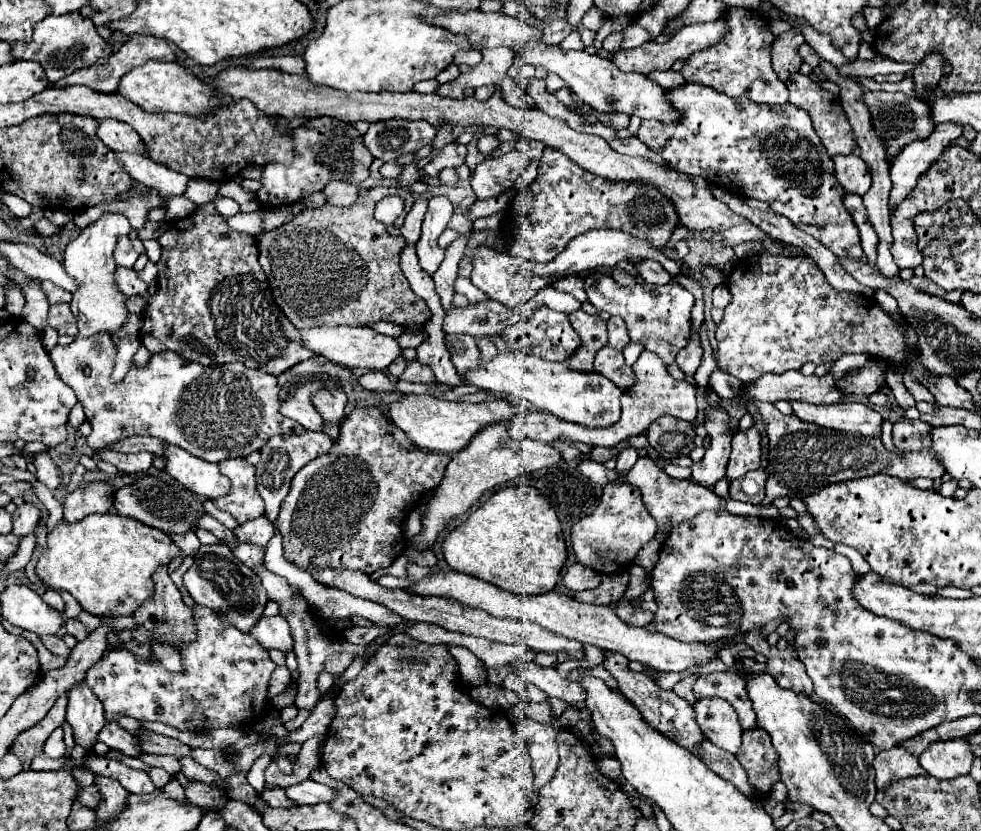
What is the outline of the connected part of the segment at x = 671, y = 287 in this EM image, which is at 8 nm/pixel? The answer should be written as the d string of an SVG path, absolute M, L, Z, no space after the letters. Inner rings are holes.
M594 273L584 279L584 289L588 293L588 301L600 309L608 311L610 315L618 315L626 321L630 339L634 343L642 343L648 351L656 353L670 365L676 359L676 353L688 345L690 333L690 311L694 307L694 295L678 283L666 285L648 285L636 283L632 287L620 287L612 277L604 273Z

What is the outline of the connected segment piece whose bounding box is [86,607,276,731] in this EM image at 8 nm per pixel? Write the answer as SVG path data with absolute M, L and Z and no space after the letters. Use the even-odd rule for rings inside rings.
M196 607L194 619L198 639L186 647L180 647L186 667L186 673L182 675L166 671L160 663L140 665L128 651L112 651L88 671L86 685L102 701L108 721L116 721L122 715L136 715L140 721L162 721L180 731L212 731L220 727L246 727L254 717L258 717L260 707L266 707L268 703L268 681L276 669L268 657L268 651L254 637L238 631L236 627L224 627L224 623L208 607Z

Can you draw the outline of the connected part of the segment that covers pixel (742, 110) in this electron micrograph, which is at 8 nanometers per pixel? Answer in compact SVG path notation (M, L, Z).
M696 83L670 89L668 99L676 109L682 111L684 117L676 123L642 121L642 135L638 135L638 139L646 143L652 151L660 153L670 167L690 177L704 177L710 183L720 183L722 187L736 191L736 195L740 197L754 197L766 201L772 211L788 217L800 231L812 235L834 255L862 259L858 229L842 203L846 191L836 181L832 157L826 153L804 109L798 109L790 103L760 105L742 97L734 99Z

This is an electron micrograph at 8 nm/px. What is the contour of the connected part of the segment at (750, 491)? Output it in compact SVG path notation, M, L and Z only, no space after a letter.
M756 469L736 481L730 481L730 497L736 501L758 505L764 499L766 477L768 477L766 469Z

